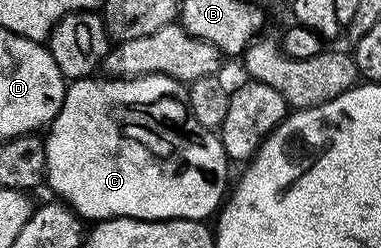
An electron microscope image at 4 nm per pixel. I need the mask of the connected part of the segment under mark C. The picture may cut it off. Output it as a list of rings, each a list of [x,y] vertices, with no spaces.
[[[151,73],[150,75],[146,75],[145,77],[125,77],[123,79],[104,79],[108,81],[96,81],[97,78],[95,76],[90,77],[81,77],[79,79],[73,80],[71,84],[65,88],[64,91],[64,102],[62,103],[62,111],[58,111],[58,115],[55,119],[52,120],[51,125],[47,126],[46,134],[48,133],[48,137],[45,136],[43,138],[44,142],[44,154],[46,155],[46,167],[44,168],[44,176],[46,178],[47,188],[52,188],[57,198],[63,204],[67,205],[69,209],[73,209],[76,213],[76,216],[83,219],[88,223],[95,223],[97,221],[109,221],[112,217],[129,217],[130,219],[138,219],[139,221],[173,221],[174,219],[190,219],[191,221],[202,221],[207,222],[209,220],[208,216],[215,214],[217,210],[223,206],[226,200],[226,194],[230,189],[230,177],[228,181],[228,168],[230,168],[230,162],[228,160],[228,156],[226,155],[226,151],[222,147],[222,143],[220,142],[219,136],[211,129],[205,129],[200,126],[198,122],[191,116],[188,110],[188,106],[186,104],[185,98],[182,96],[182,85],[181,82],[176,81],[172,77],[167,77],[166,75],[158,75],[157,73]]]

